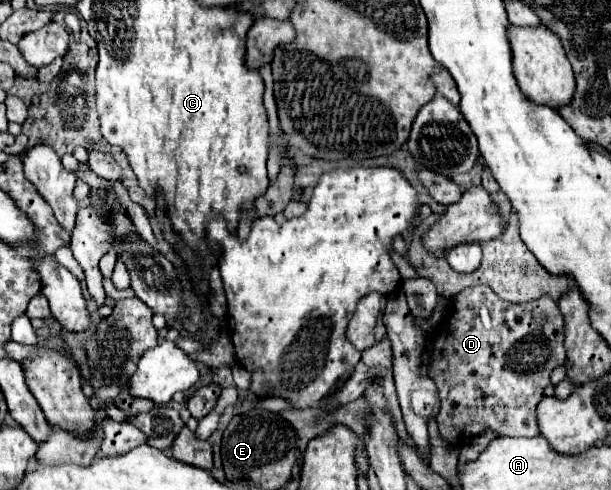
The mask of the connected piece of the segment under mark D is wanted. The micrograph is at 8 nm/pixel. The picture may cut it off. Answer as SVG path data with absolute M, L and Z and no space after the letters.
M476 285L454 295L450 305L450 315L432 343L428 359L430 379L436 383L440 395L440 411L436 415L440 437L452 445L464 445L486 429L494 431L496 437L538 435L536 405L544 397L550 373L566 363L564 319L558 303L550 295L528 303L508 303L488 285Z

